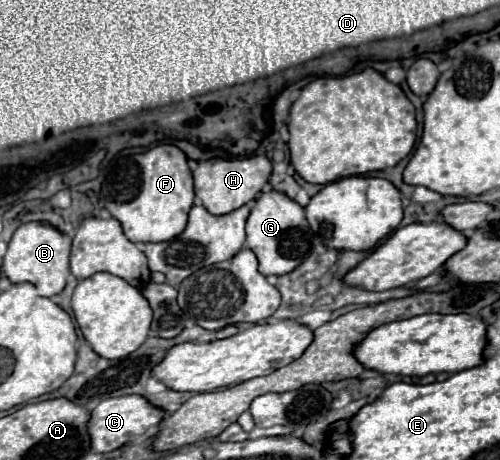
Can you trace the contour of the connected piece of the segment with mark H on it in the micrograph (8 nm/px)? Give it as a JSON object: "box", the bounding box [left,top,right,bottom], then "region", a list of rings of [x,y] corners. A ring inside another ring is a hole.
{"box":[194,156,272,216],"region":[[[252,156],[244,160],[214,158],[208,162],[198,162],[198,168],[194,172],[196,198],[200,198],[202,206],[214,216],[230,214],[240,206],[244,206],[246,202],[254,200],[264,188],[264,184],[268,182],[270,174],[272,174],[272,164],[268,162],[266,156]]]}

